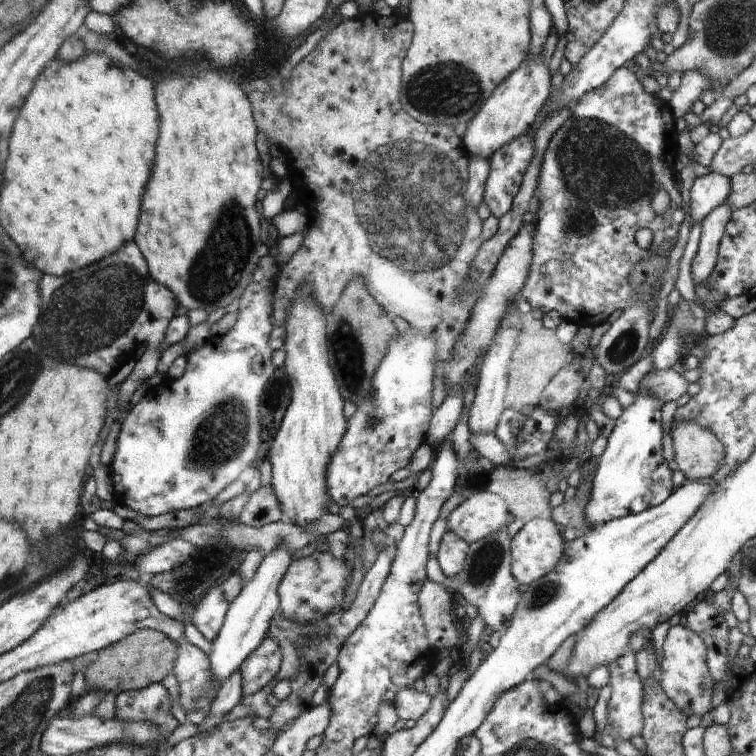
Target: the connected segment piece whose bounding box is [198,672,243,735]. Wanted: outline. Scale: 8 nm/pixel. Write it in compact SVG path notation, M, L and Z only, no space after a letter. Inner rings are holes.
M234 672L228 679L222 682L214 701L209 708L209 718L205 724L198 725L200 733L207 735L220 725L224 720L224 714L230 712L243 696L242 678L239 672Z

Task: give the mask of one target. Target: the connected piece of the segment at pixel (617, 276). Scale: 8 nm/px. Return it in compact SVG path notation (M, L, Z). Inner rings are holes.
M629 66L618 68L613 76L602 87L596 88L594 91L586 92L584 96L578 100L578 103L571 112L563 126L552 136L548 142L547 150L543 153L542 161L539 167L538 185L536 196L538 197L538 212L535 213L535 229L533 230L533 261L529 267L529 277L525 281L525 287L521 289L520 299L524 299L532 309L540 310L542 313L551 311L558 312L564 321L572 322L580 326L592 326L593 328L601 323L608 323L610 316L616 310L623 310L624 307L634 301L645 301L650 297L647 293L644 295L636 295L629 286L629 273L633 271L633 267L643 259L650 255L650 250L640 248L636 243L636 232L642 229L650 230L654 235L653 247L651 250L658 253L658 246L664 240L674 240L678 234L678 228L684 220L684 212L682 212L682 198L678 194L674 186L674 172L672 172L672 164L675 164L674 158L679 154L677 139L679 132L674 130L674 120L672 110L668 104L662 102L656 95L646 94L642 90L642 84L636 80L636 75ZM658 190L666 190L669 195L669 206L662 215L656 215L650 207L652 198Z

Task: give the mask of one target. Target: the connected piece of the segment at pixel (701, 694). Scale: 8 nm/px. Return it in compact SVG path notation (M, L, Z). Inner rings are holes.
M672 626L662 644L662 662L660 662L661 688L677 704L685 716L703 717L711 709L710 698L716 682L710 678L709 666L706 666L706 648L704 638L688 626Z

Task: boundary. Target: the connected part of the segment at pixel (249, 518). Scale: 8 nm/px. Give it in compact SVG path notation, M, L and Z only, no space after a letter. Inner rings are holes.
M270 484L250 494L240 516L240 522L248 527L262 527L283 519L285 519L284 513Z

